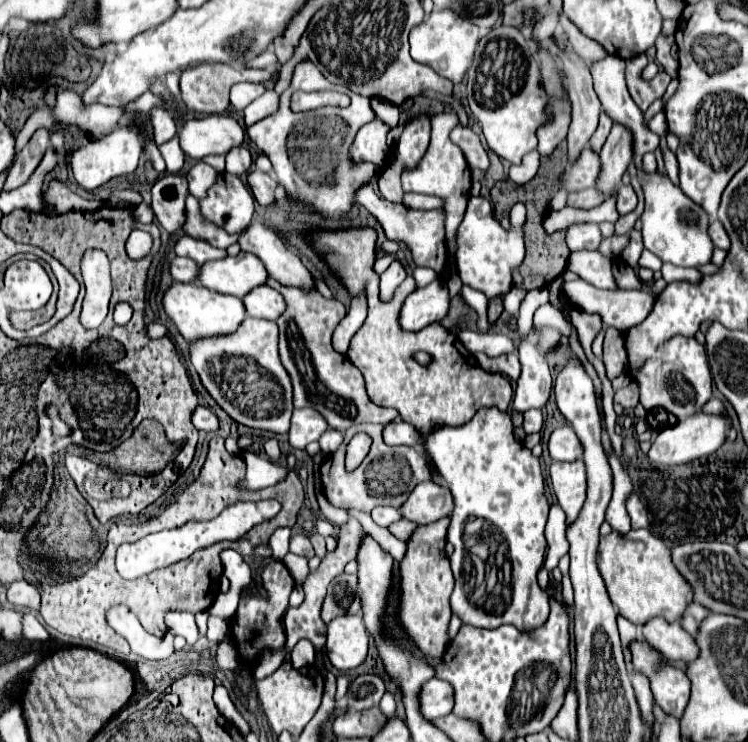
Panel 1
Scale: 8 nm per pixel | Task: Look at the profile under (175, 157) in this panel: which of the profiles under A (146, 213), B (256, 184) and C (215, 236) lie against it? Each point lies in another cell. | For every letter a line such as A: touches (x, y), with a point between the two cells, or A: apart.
A: apart
B: apart
C: apart

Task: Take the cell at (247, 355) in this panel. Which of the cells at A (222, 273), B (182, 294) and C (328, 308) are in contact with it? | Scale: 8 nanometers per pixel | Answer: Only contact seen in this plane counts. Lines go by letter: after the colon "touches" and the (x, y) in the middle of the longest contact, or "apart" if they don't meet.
A: apart
B: touches (222, 336)
C: touches (284, 366)

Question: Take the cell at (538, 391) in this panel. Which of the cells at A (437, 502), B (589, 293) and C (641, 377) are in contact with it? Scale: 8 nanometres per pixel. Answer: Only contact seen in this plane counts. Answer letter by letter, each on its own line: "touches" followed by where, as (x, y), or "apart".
A: apart
B: apart
C: apart

